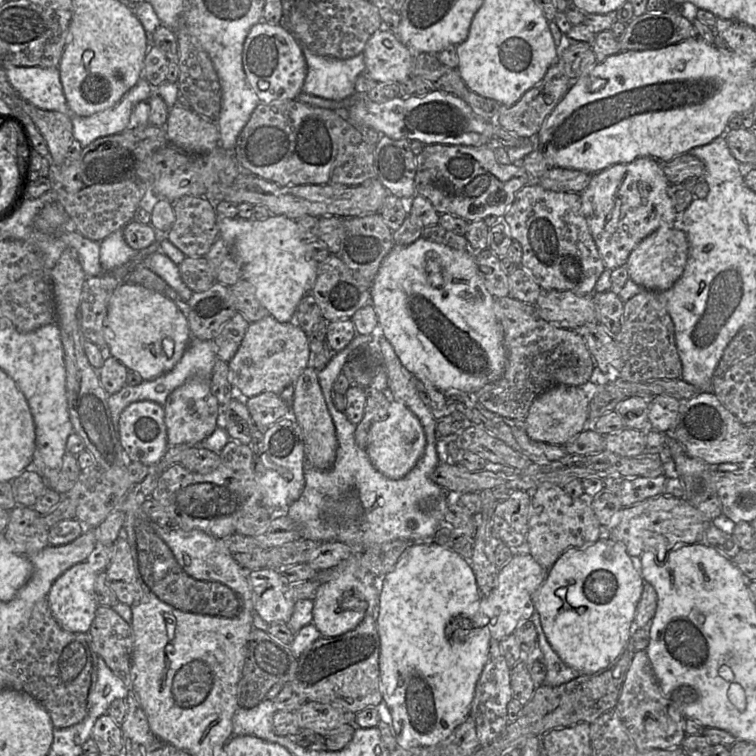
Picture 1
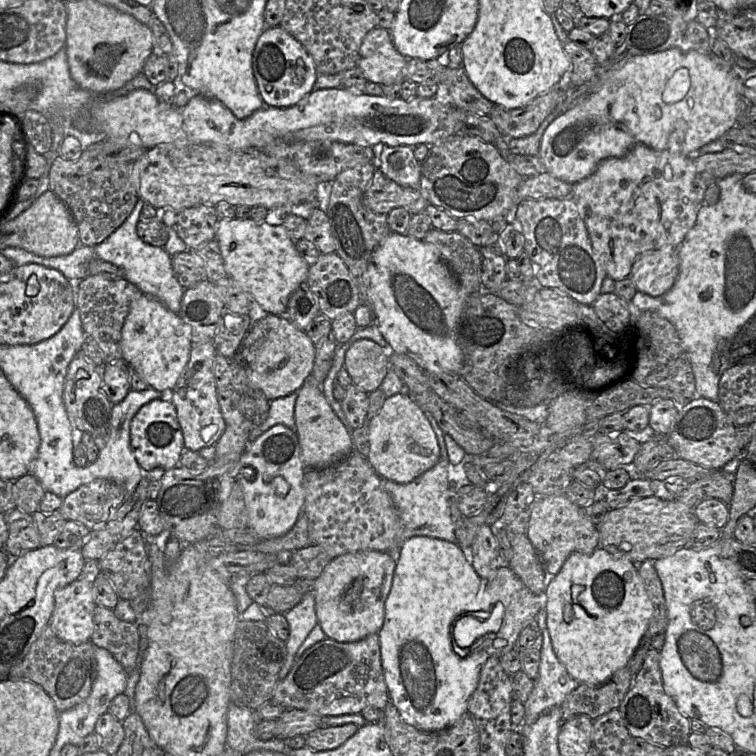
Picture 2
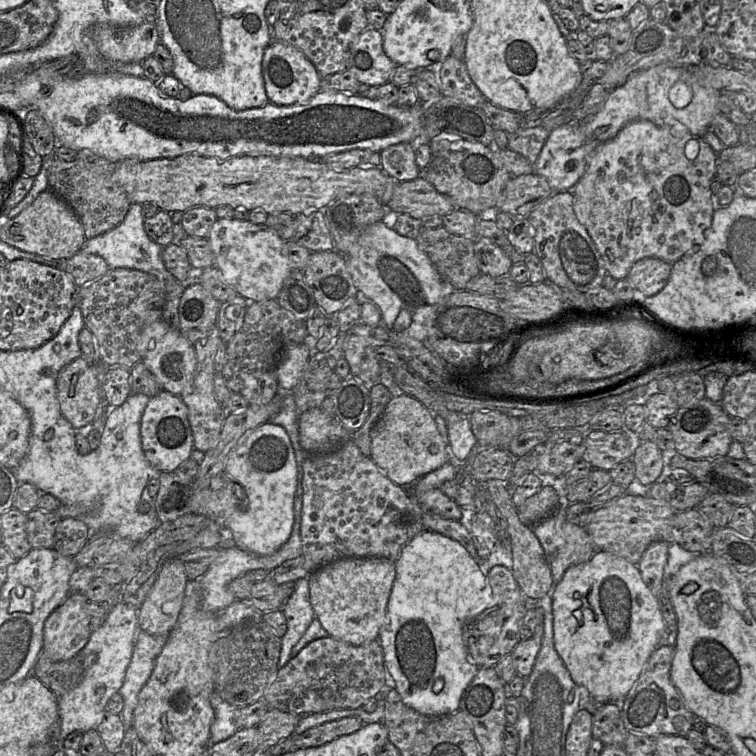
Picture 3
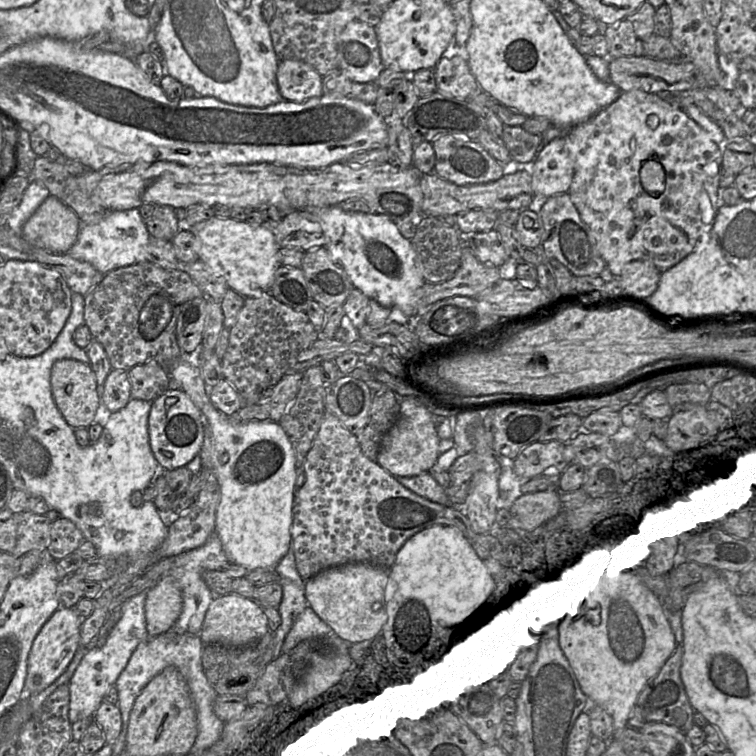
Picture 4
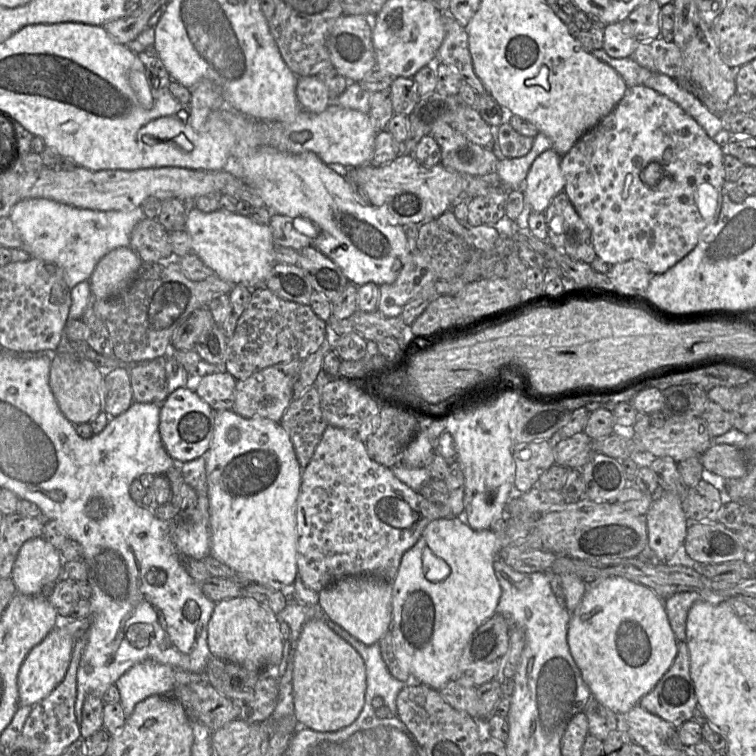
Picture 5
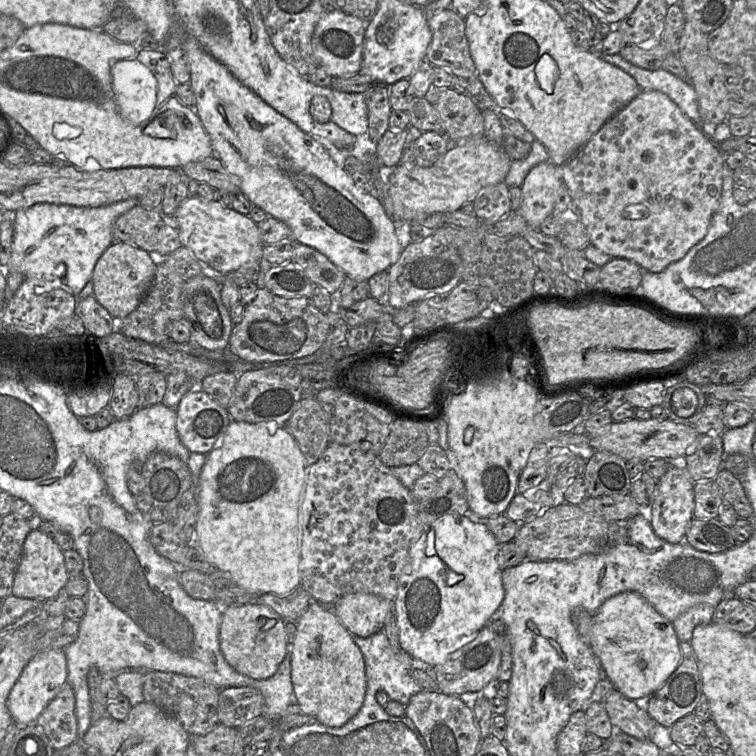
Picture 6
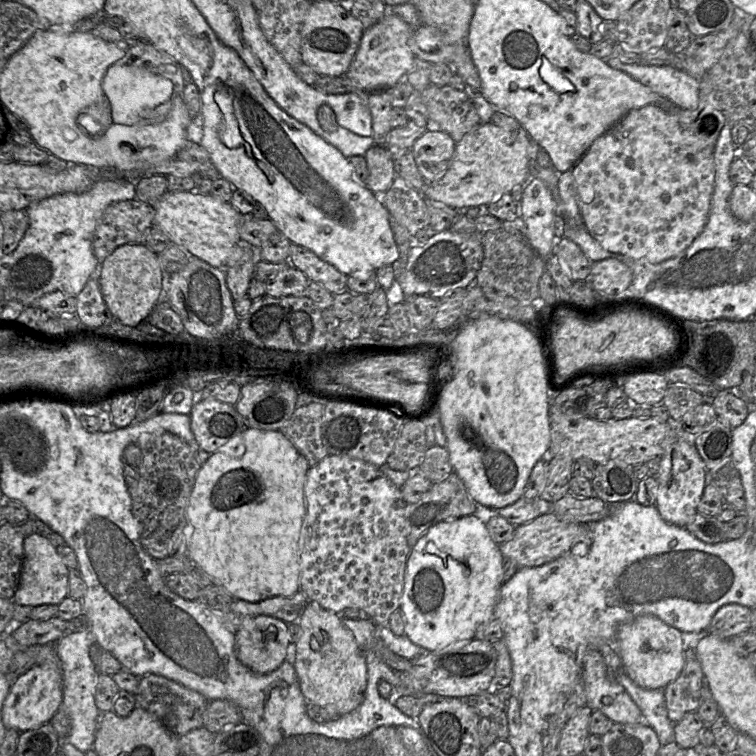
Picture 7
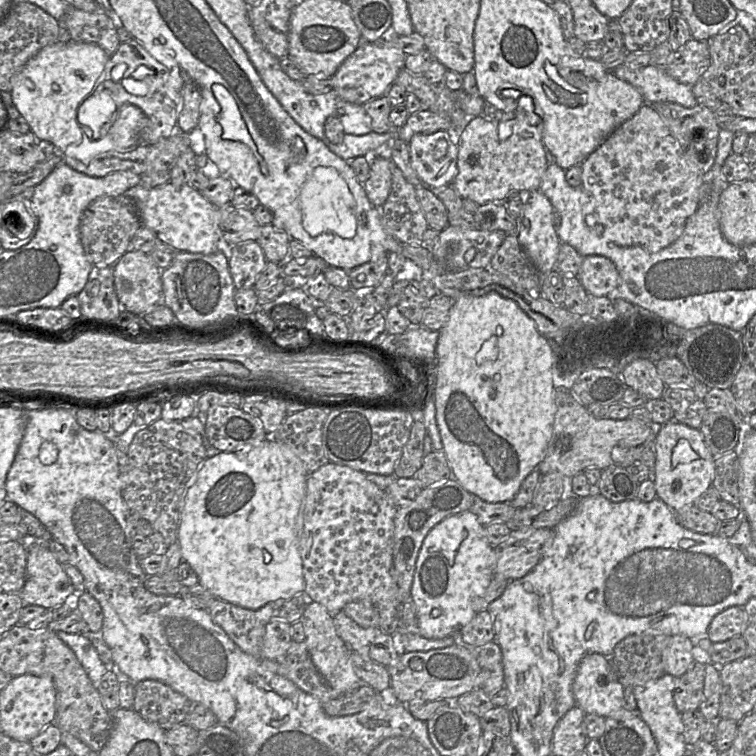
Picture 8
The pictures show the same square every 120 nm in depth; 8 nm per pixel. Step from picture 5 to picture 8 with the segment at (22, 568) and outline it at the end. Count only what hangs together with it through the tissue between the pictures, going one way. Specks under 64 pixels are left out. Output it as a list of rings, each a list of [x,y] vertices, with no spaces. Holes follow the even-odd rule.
[[[39,545],[27,547],[26,561],[26,578],[20,591],[24,605],[52,610],[66,603],[77,609],[79,593],[49,550]]]

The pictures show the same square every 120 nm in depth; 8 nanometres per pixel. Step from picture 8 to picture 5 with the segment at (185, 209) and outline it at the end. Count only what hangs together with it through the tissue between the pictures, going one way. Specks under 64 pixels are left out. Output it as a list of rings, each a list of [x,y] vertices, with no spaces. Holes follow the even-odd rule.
[[[193,207],[187,214],[185,230],[190,237],[192,253],[213,270],[219,278],[234,284],[243,284],[250,289],[264,287],[275,265],[274,242],[271,228],[258,224],[248,216],[222,209],[204,213]]]

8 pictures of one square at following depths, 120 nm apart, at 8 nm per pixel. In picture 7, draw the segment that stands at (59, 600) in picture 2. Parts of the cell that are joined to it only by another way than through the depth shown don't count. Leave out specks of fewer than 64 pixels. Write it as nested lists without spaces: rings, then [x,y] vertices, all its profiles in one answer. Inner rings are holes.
[[[35,665],[11,684],[2,706],[2,721],[7,730],[19,733],[49,723],[63,702],[63,676],[57,665]]]

